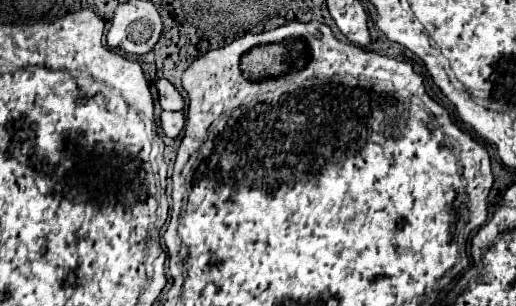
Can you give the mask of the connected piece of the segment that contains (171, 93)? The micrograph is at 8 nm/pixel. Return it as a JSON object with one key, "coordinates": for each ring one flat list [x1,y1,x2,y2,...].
{"coordinates":[[156,80,156,88,158,88,158,104,162,110,182,110,184,108,184,100,178,94,178,90,168,82,168,80]]}

